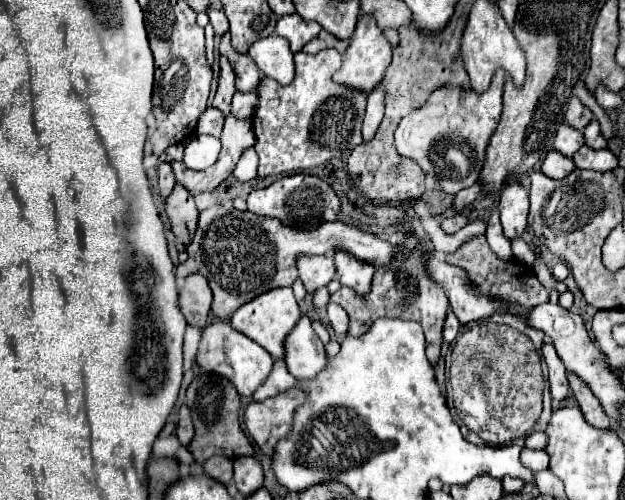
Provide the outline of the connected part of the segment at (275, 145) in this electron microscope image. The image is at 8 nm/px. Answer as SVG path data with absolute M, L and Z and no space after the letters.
M333 48L321 50L317 54L295 54L295 78L291 84L283 86L273 78L263 78L259 84L259 104L253 114L253 130L255 130L255 152L259 154L259 178L269 174L291 174L305 168L319 166L329 158L341 156L345 150L353 150L363 142L361 124L365 116L367 94L361 90L349 90L345 86L337 86L331 76L341 66L341 54Z

